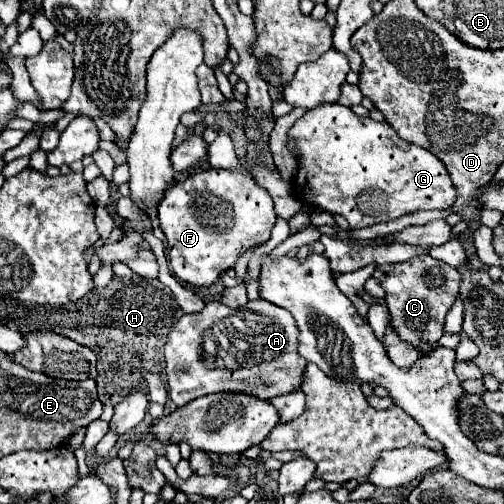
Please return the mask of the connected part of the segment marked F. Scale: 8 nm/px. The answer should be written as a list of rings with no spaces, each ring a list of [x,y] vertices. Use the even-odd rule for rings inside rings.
[[[202,169],[194,171],[194,175],[188,175],[188,179],[184,179],[182,183],[176,183],[166,189],[164,199],[158,205],[158,221],[160,229],[168,239],[166,255],[174,275],[190,285],[212,285],[220,277],[220,273],[234,267],[234,261],[242,251],[270,239],[270,229],[274,227],[276,213],[272,197],[256,185],[250,173]]]

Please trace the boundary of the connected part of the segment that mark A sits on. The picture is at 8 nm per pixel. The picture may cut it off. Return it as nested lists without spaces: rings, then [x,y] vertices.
[[[264,299],[248,301],[246,307],[236,309],[212,301],[202,311],[184,315],[170,331],[164,355],[168,397],[178,407],[218,391],[244,391],[272,399],[300,387],[306,369],[306,361],[298,355],[294,317]]]

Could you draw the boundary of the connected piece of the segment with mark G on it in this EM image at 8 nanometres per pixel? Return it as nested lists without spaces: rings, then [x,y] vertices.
[[[322,103],[322,107],[314,107],[310,111],[306,111],[288,131],[288,137],[292,139],[292,143],[296,145],[296,165],[298,165],[298,173],[296,173],[296,195],[302,203],[306,205],[312,205],[312,207],[318,207],[322,211],[328,211],[332,215],[342,215],[350,229],[362,229],[362,227],[368,227],[368,225],[376,225],[376,223],[386,223],[390,219],[396,219],[396,217],[402,217],[402,215],[408,215],[408,213],[416,213],[416,211],[426,211],[426,209],[448,209],[454,199],[456,199],[456,191],[452,187],[452,179],[450,179],[450,173],[446,171],[446,165],[436,157],[432,155],[428,149],[424,147],[418,147],[414,143],[406,143],[388,123],[376,123],[372,121],[370,117],[358,117],[352,109],[340,105],[340,103]]]

